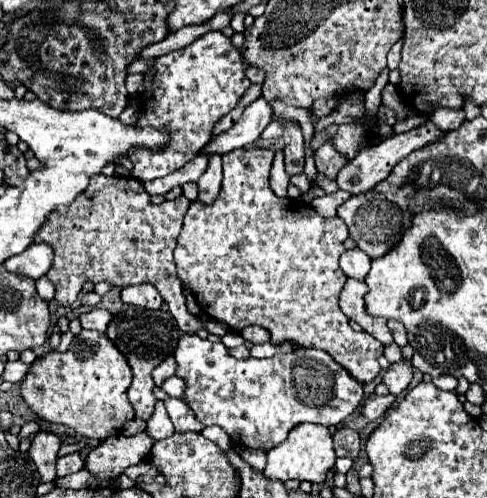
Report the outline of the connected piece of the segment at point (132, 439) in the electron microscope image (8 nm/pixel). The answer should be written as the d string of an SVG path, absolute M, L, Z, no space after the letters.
M141 431L137 435L115 435L105 441L101 441L85 461L85 467L99 479L115 479L119 477L127 467L137 465L149 455L153 447L153 437L147 435L147 431Z

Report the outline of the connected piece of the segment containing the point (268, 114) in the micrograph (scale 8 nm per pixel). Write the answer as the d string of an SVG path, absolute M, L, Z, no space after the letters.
M259 97L257 101L253 101L245 113L241 115L241 119L223 135L215 137L203 151L221 151L223 155L239 149L239 147L249 147L251 143L257 141L257 137L263 133L263 129L273 121L273 111L267 99Z

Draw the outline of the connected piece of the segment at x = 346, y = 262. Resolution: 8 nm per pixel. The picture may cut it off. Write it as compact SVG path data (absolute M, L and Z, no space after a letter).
M357 247L341 255L341 269L345 271L347 277L363 279L369 273L369 267L371 267L371 259Z

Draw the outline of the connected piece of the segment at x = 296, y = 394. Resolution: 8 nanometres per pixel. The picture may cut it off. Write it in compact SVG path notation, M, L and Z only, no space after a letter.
M183 335L179 339L175 359L179 363L177 377L187 383L185 399L193 409L197 421L203 425L219 425L227 431L231 441L241 447L271 451L283 443L293 427L299 423L317 423L317 425L339 425L345 421L361 403L363 387L349 373L333 361L331 355L319 349L295 349L285 355L273 355L269 359L235 359L227 353L223 343L211 343L197 335Z

